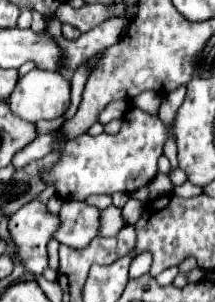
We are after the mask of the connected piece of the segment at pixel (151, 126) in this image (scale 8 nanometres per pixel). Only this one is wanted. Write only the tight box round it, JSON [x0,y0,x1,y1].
[45,107,167,201]

